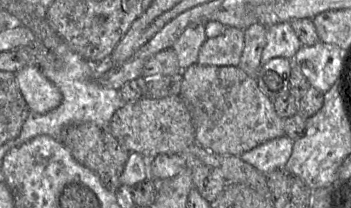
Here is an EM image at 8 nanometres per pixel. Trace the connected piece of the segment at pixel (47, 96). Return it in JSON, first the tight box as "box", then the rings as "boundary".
{"box":[16,66,62,113],"boundary":[[[28,66],[18,71],[16,82],[31,111],[47,113],[58,107],[62,101],[58,87],[37,66]]]}

